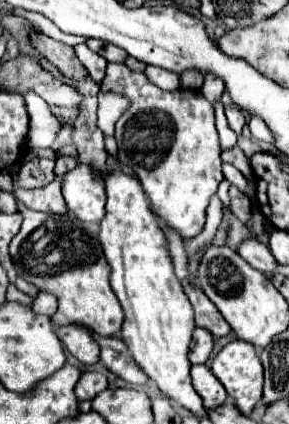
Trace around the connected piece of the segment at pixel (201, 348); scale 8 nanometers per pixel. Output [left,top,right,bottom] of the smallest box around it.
[188,328,214,364]

